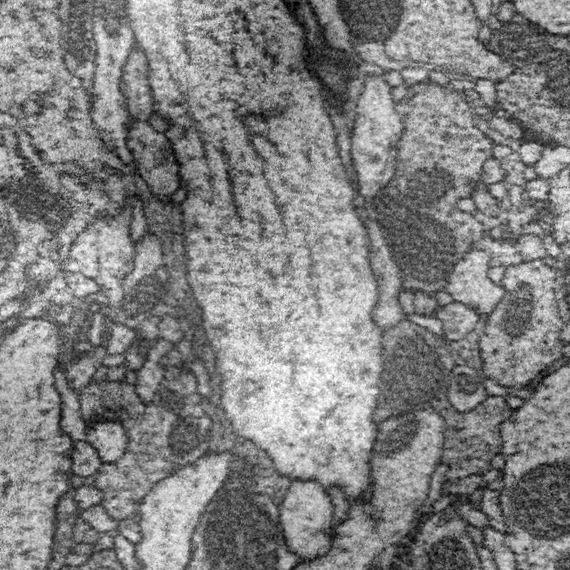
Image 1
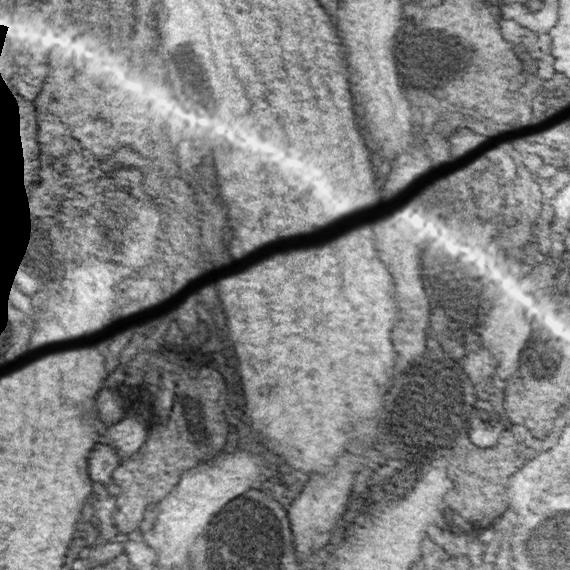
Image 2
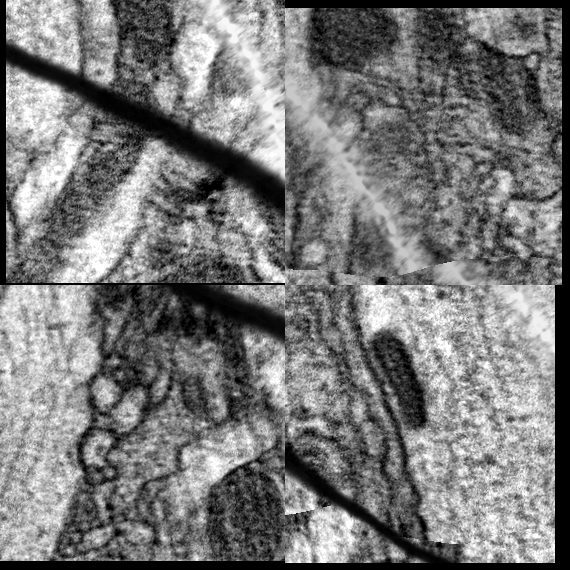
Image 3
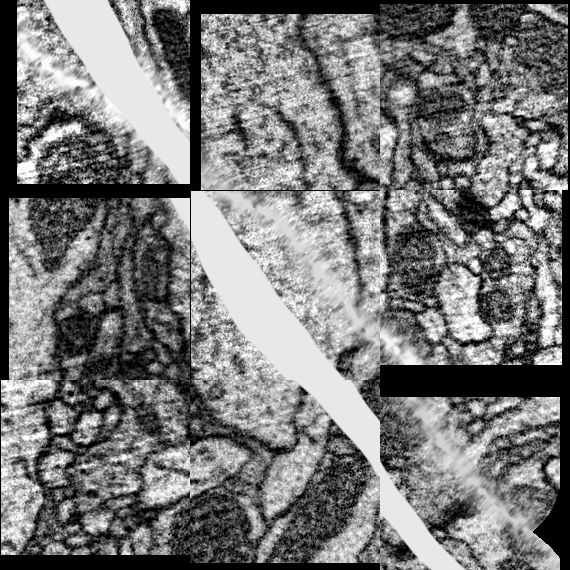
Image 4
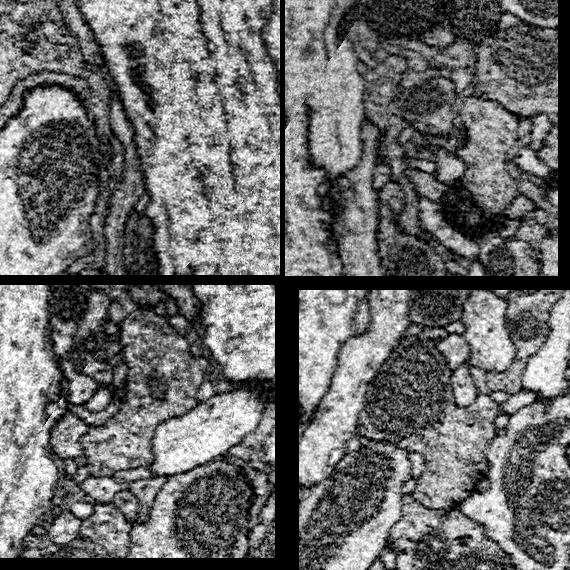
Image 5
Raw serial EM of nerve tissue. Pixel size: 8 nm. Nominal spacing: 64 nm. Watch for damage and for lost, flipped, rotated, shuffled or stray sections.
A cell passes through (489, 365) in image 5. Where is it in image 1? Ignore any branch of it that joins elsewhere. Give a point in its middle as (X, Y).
(469, 282)

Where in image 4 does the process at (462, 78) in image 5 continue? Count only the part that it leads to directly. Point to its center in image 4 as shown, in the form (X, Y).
(483, 77)

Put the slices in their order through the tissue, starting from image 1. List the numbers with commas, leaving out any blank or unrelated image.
1, 2, 3, 4, 5

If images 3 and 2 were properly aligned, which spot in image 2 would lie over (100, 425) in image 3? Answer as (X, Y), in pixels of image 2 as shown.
(107, 441)

